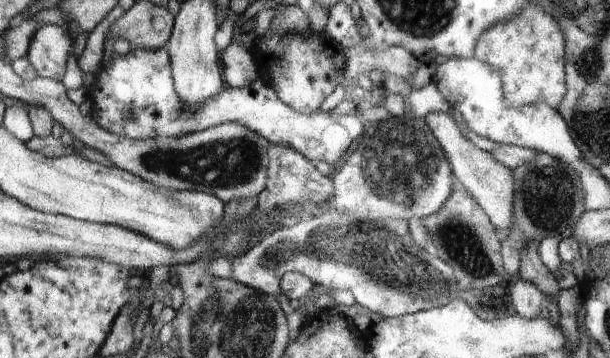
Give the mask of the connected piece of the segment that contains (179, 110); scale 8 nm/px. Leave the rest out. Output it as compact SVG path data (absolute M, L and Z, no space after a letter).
M132 47L126 54L113 52L109 65L103 67L101 63L100 70L94 74L96 78L87 88L87 97L92 102L92 118L105 131L132 140L161 136L174 138L233 123L249 128L270 144L293 147L312 162L323 160L333 165L342 155L346 156L349 145L363 135L366 125L358 114L301 113L285 105L276 90L261 78L245 87L225 86L202 103L200 109L190 110L178 96L166 49Z

